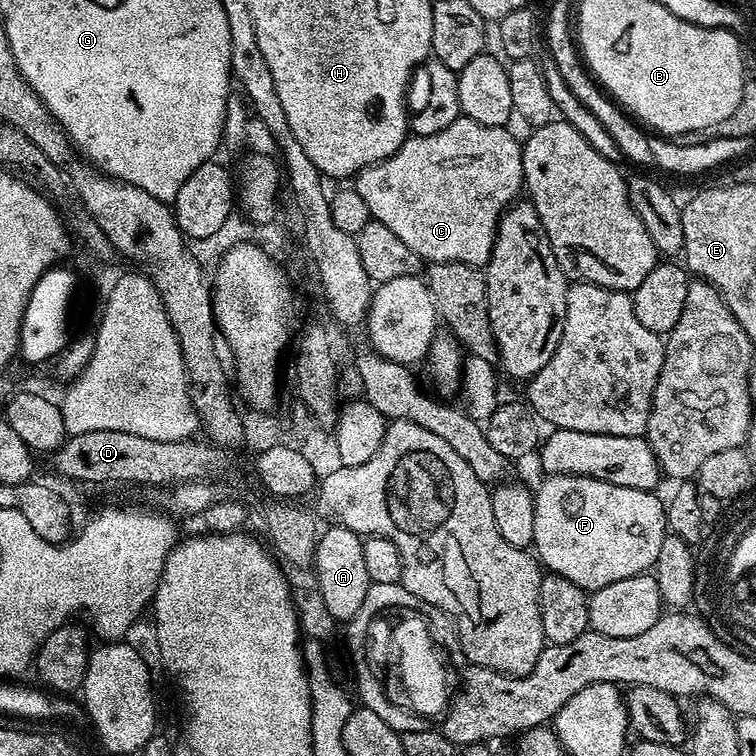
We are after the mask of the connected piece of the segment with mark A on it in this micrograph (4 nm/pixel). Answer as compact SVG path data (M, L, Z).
M328 526L319 533L316 541L316 559L314 573L316 580L314 586L322 594L326 609L336 622L347 622L358 614L365 600L368 583L366 574L366 561L362 558L364 541L354 530L343 526Z

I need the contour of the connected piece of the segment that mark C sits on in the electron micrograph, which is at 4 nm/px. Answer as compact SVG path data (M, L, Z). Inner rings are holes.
M461 114L454 122L450 122L450 126L446 126L446 130L438 130L438 134L430 134L429 136L409 135L405 139L404 145L393 156L377 164L372 164L368 168L363 168L363 170L356 173L354 187L358 194L362 194L362 202L366 202L369 217L382 222L382 226L386 226L397 238L402 238L402 242L406 242L406 246L410 246L410 250L414 250L414 254L418 254L421 261L433 264L438 262L462 262L463 264L469 264L471 268L480 268L487 265L492 253L500 216L508 209L508 205L521 195L522 189L525 187L522 144L519 139L516 141L508 131L507 127L482 126L482 122L474 122L469 116Z

